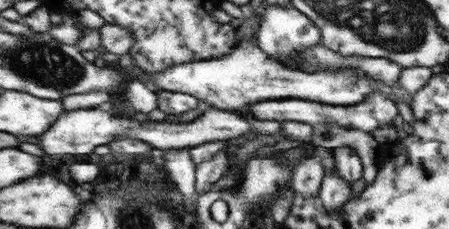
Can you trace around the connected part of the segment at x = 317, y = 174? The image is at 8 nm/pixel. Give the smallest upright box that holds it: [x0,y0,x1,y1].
[291,154,325,197]

